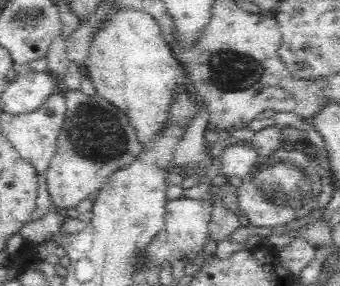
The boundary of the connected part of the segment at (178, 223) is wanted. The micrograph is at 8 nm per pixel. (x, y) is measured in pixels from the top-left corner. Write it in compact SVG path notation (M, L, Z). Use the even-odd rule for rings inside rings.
M180 197L169 200L167 204L167 215L165 216L165 226L153 240L148 261L161 266L163 261L170 261L172 264L177 259L192 259L204 247L206 243L206 230L210 224L213 202L209 199L196 200L194 198Z

